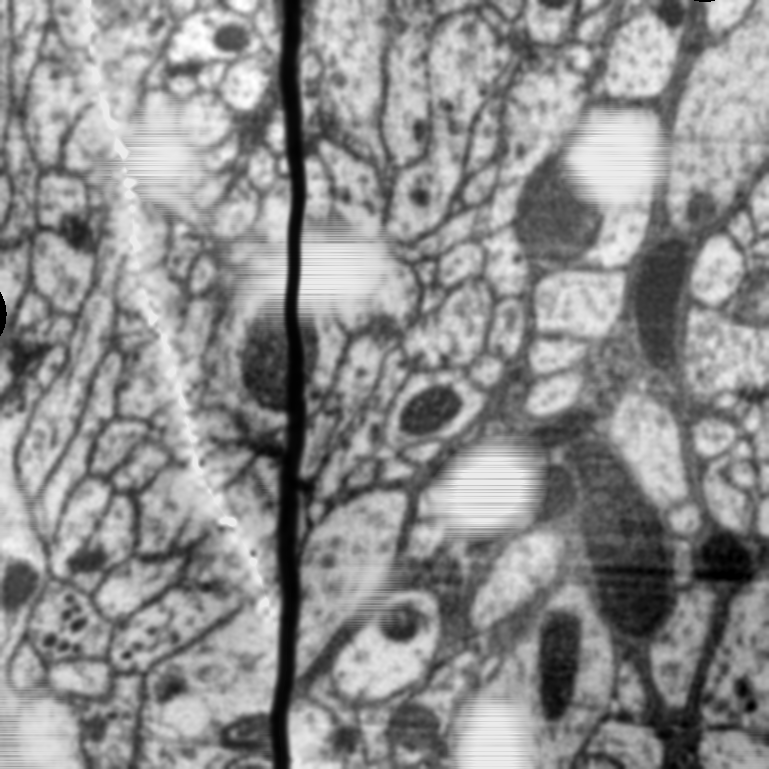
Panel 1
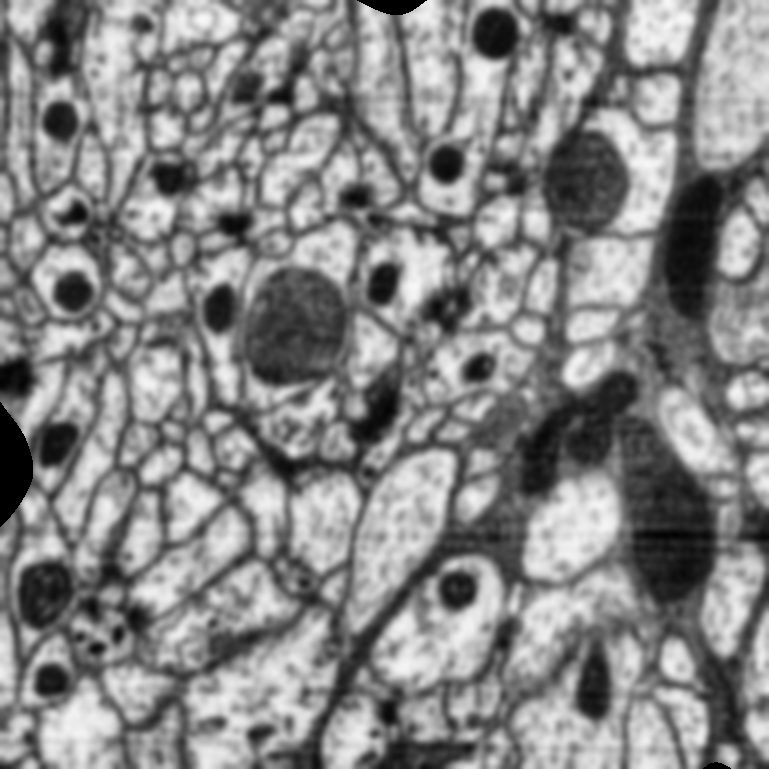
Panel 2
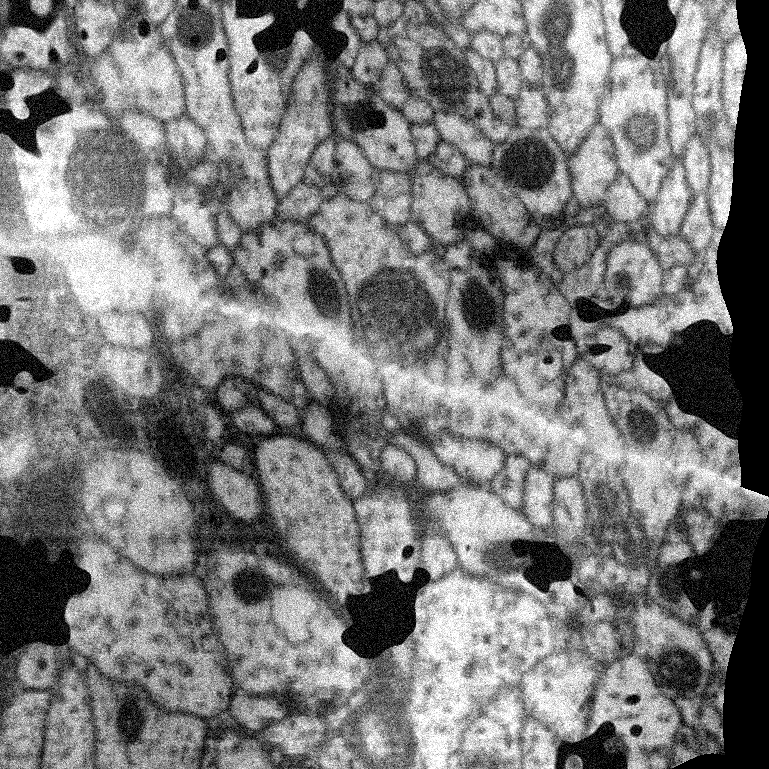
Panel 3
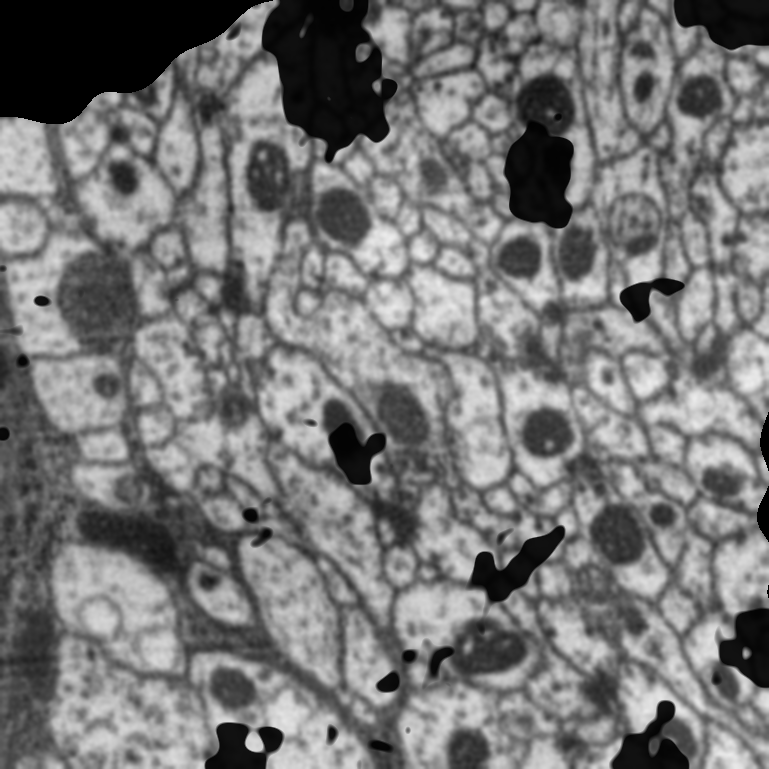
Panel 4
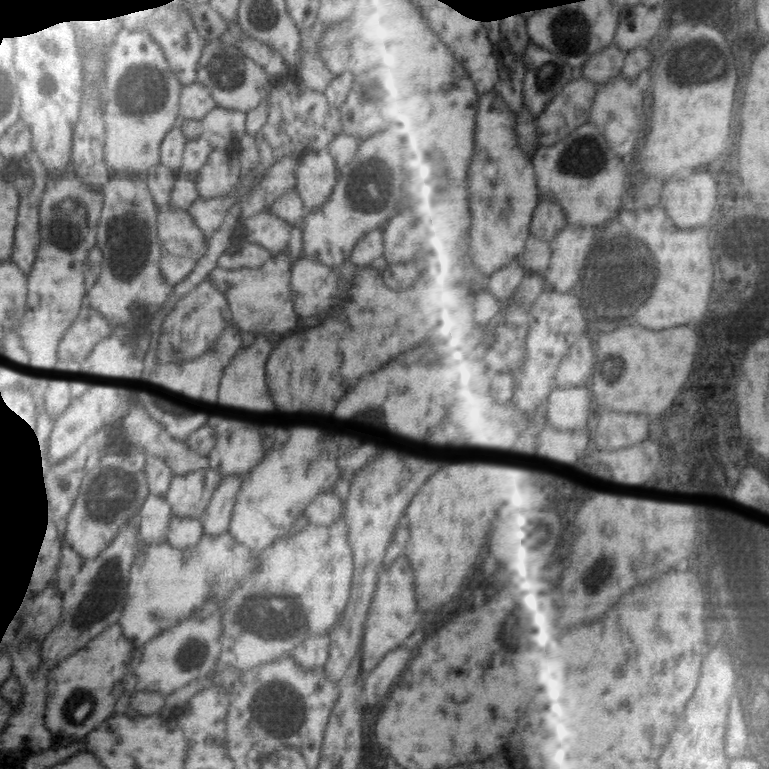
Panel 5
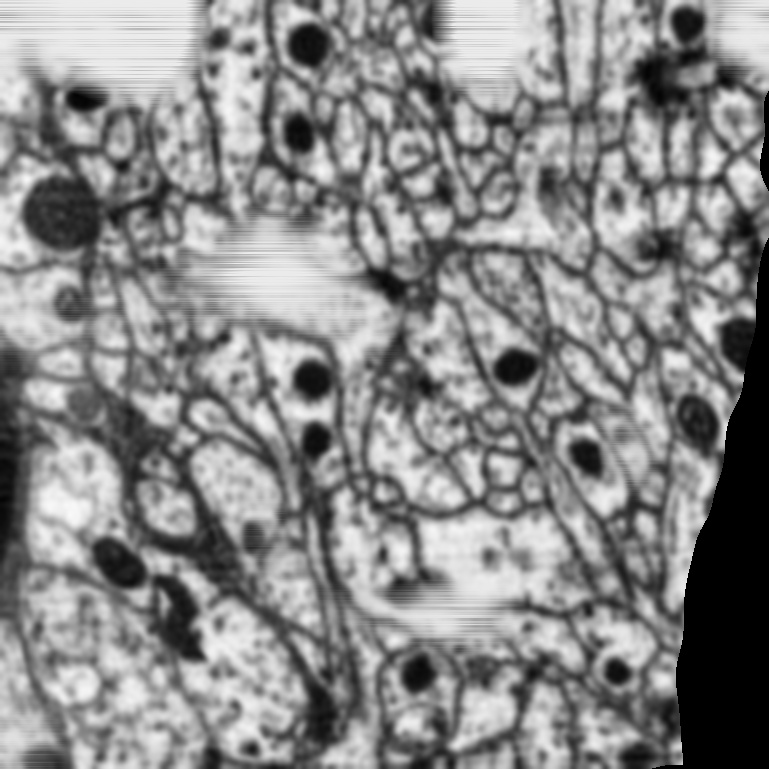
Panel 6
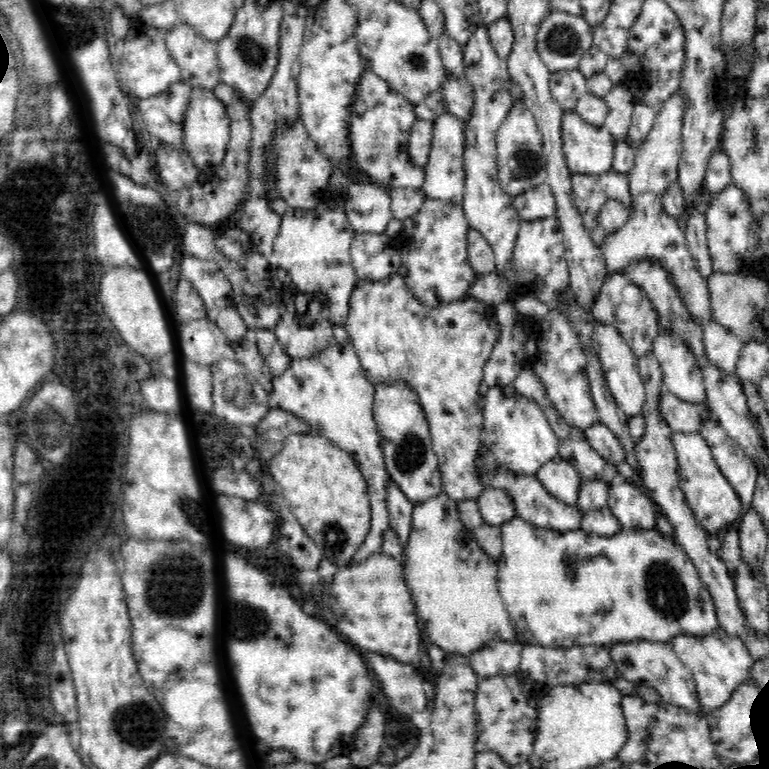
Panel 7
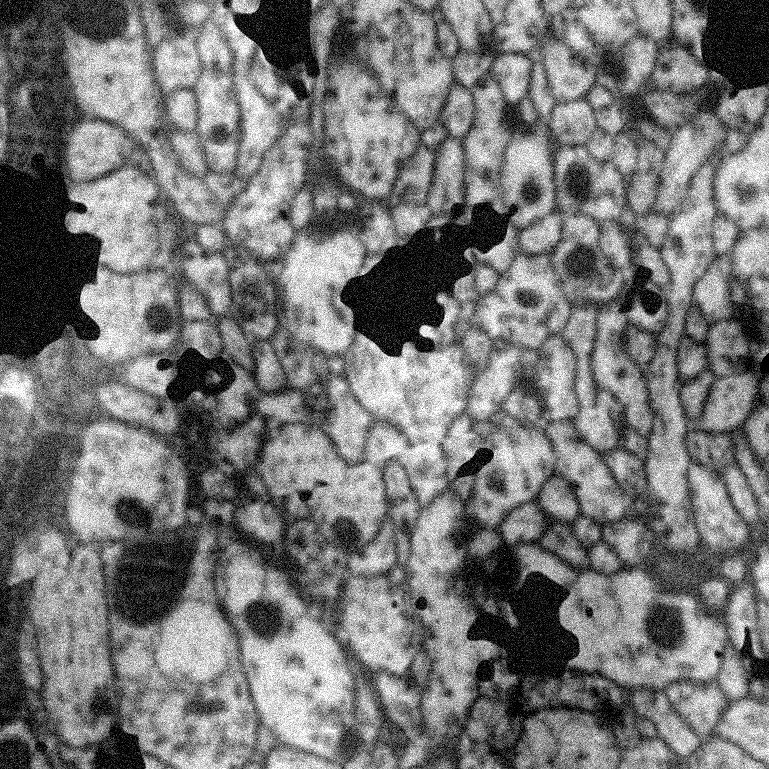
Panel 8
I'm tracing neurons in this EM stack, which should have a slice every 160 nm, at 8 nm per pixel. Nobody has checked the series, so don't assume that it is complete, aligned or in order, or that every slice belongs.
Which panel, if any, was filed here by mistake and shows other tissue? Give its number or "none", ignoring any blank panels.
none

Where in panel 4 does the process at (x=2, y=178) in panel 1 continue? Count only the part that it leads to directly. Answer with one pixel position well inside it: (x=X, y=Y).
(x=694, y=233)

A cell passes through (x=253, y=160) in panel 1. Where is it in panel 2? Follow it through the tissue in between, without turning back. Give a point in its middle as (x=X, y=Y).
(x=250, y=161)

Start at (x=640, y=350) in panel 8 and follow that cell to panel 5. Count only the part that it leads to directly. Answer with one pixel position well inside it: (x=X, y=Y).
(x=192, y=325)

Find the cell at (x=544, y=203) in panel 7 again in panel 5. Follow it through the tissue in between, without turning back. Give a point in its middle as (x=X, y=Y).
(x=262, y=230)

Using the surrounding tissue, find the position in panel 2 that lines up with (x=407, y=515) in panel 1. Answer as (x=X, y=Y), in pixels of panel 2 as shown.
(x=450, y=478)

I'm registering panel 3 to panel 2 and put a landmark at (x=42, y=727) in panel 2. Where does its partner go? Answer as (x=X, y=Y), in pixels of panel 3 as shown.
(x=682, y=715)

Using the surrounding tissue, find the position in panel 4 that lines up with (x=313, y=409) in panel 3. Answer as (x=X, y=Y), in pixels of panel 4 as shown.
(x=296, y=504)

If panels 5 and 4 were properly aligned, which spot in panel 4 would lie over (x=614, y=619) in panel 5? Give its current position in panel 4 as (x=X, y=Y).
(x=132, y=674)

